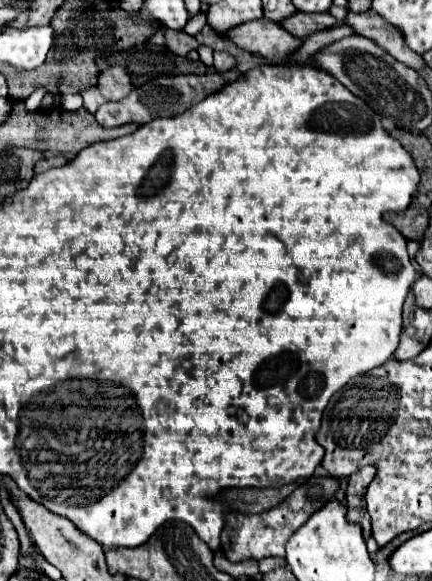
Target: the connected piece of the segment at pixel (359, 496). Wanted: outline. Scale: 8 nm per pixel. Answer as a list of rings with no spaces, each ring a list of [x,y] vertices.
[[[365,467],[357,473],[353,473],[349,477],[349,485],[347,485],[347,493],[345,493],[347,495],[347,519],[351,523],[359,523],[363,527],[365,539],[371,535],[371,519],[365,509],[365,491],[373,477],[375,477],[373,467]]]

